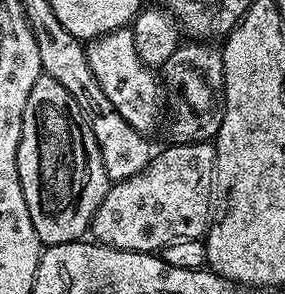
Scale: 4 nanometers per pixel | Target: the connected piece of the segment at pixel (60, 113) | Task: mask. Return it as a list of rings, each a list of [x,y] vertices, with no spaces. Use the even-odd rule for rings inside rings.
[[[42,74],[38,82],[34,82],[34,90],[30,90],[30,98],[26,98],[16,165],[22,194],[30,210],[30,222],[34,222],[41,245],[65,244],[81,239],[89,231],[98,206],[102,206],[110,181],[102,166],[102,154],[98,142],[94,142],[94,130],[90,130],[88,117],[78,102],[74,102],[70,90],[66,90],[62,82],[54,82],[54,78]]]

